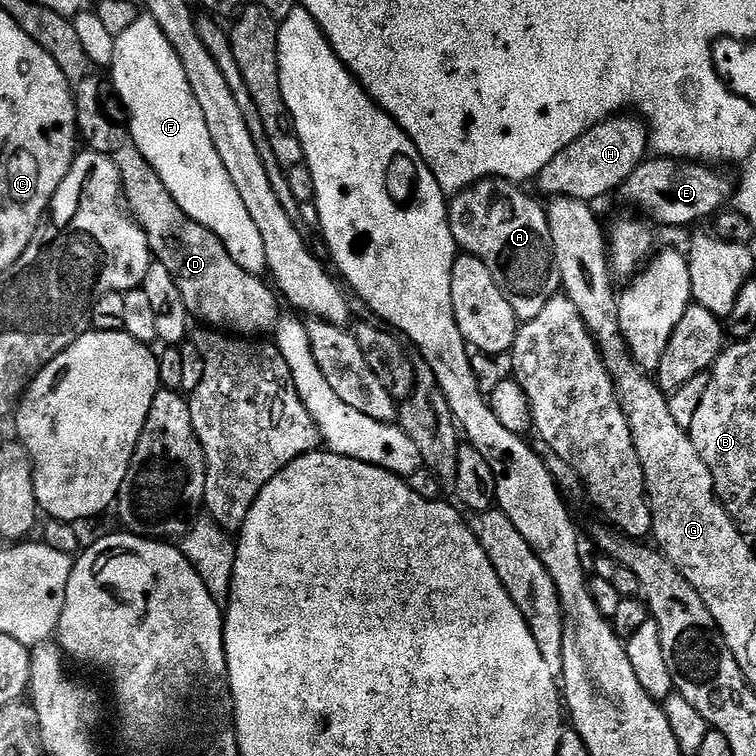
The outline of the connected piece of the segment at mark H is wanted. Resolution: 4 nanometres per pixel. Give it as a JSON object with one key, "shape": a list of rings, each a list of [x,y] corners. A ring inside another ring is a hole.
{"shape":[[[617,114],[603,120],[601,124],[595,124],[586,134],[582,134],[566,150],[562,150],[540,172],[538,183],[548,198],[569,196],[585,202],[597,202],[603,196],[608,196],[612,191],[623,189],[624,184],[634,174],[636,167],[643,162],[650,152],[650,133],[647,123],[643,119],[632,114]]]}

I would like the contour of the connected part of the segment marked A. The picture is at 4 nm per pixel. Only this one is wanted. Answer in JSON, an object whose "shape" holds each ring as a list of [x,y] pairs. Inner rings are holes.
{"shape":[[[478,180],[451,197],[448,221],[457,249],[486,262],[486,270],[494,274],[494,282],[498,282],[498,290],[510,302],[517,321],[523,322],[538,318],[562,285],[545,205],[520,188],[523,187],[519,183],[510,180]]]}

